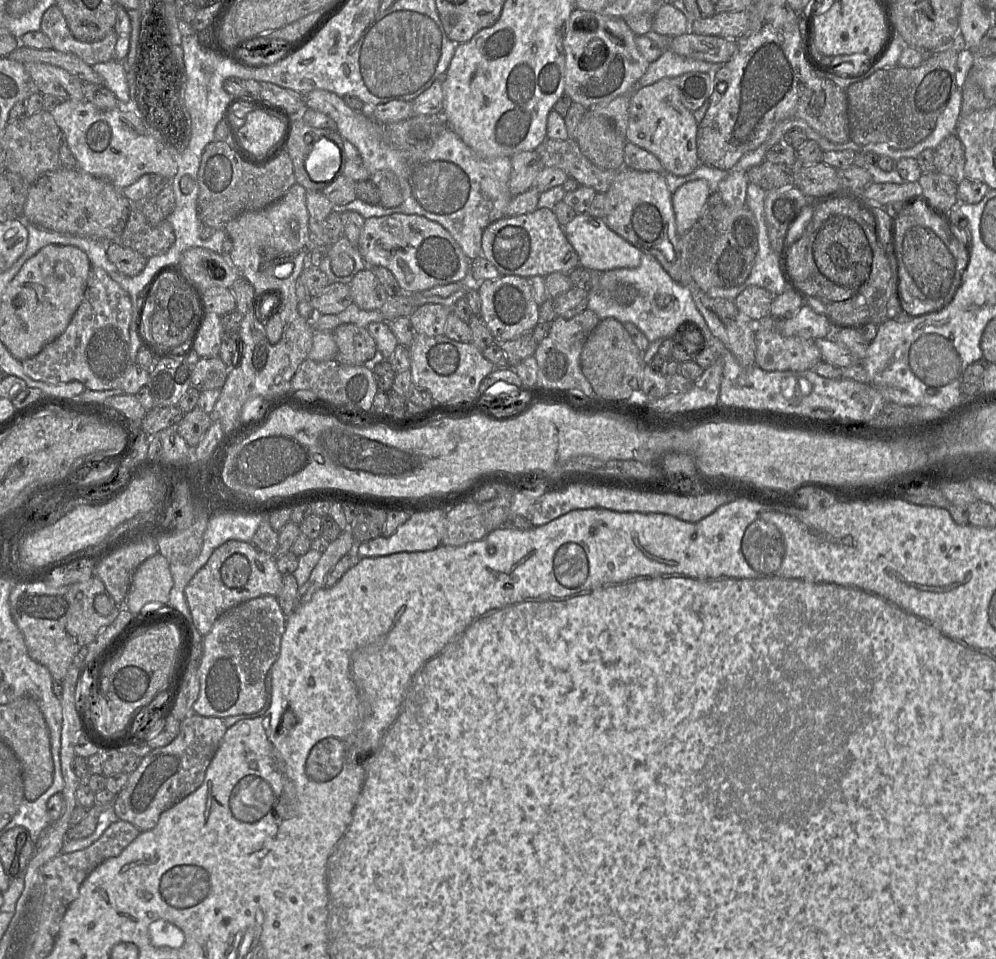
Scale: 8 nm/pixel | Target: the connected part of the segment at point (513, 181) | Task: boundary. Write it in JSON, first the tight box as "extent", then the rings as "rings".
{"extent":[509,151,544,196],"rings":[[[537,151],[520,152],[510,157],[511,175],[509,189],[513,196],[532,188],[539,172],[544,168]]]}

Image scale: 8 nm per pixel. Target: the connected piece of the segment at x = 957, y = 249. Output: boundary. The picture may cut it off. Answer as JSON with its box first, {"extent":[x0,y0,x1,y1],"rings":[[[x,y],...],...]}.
{"extent":[895,213,969,318],"rings":[[[931,213],[929,227],[914,226],[907,230],[902,251],[895,247],[895,256],[898,263],[898,295],[905,315],[915,318],[918,316],[937,312],[945,308],[954,298],[962,277],[959,277],[962,266],[959,260],[969,246],[963,239],[963,244],[958,240],[958,235],[964,233],[952,227],[949,221],[943,220]]]}

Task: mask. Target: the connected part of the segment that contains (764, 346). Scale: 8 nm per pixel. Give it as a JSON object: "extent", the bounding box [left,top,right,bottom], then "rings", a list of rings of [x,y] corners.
{"extent":[754,316,821,372],"rings":[[[767,316],[767,317],[763,317],[761,319],[759,319],[758,321],[754,321],[755,324],[755,340],[756,340],[756,355],[755,355],[755,364],[761,368],[764,371],[767,372],[774,372],[774,371],[796,371],[796,372],[802,372],[802,371],[806,371],[806,370],[811,370],[812,367],[814,367],[818,362],[821,361],[821,352],[819,350],[819,348],[816,346],[814,340],[806,340],[806,339],[802,339],[800,337],[785,337],[780,335],[779,333],[775,332],[774,330],[772,330],[773,327],[773,323],[775,321],[775,319],[781,319],[781,318],[773,318],[772,316]]]}

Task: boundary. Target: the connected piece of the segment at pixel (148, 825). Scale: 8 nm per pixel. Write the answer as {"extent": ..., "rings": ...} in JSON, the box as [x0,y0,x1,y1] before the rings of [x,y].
{"extent":[112,713,227,832],"rings":[[[191,713],[180,723],[177,737],[168,745],[154,748],[142,758],[137,769],[129,775],[123,789],[115,796],[112,807],[119,820],[133,824],[141,832],[153,829],[158,823],[160,815],[174,804],[194,792],[202,785],[206,770],[211,763],[222,739],[227,731],[223,719],[217,717],[203,717]]]}

